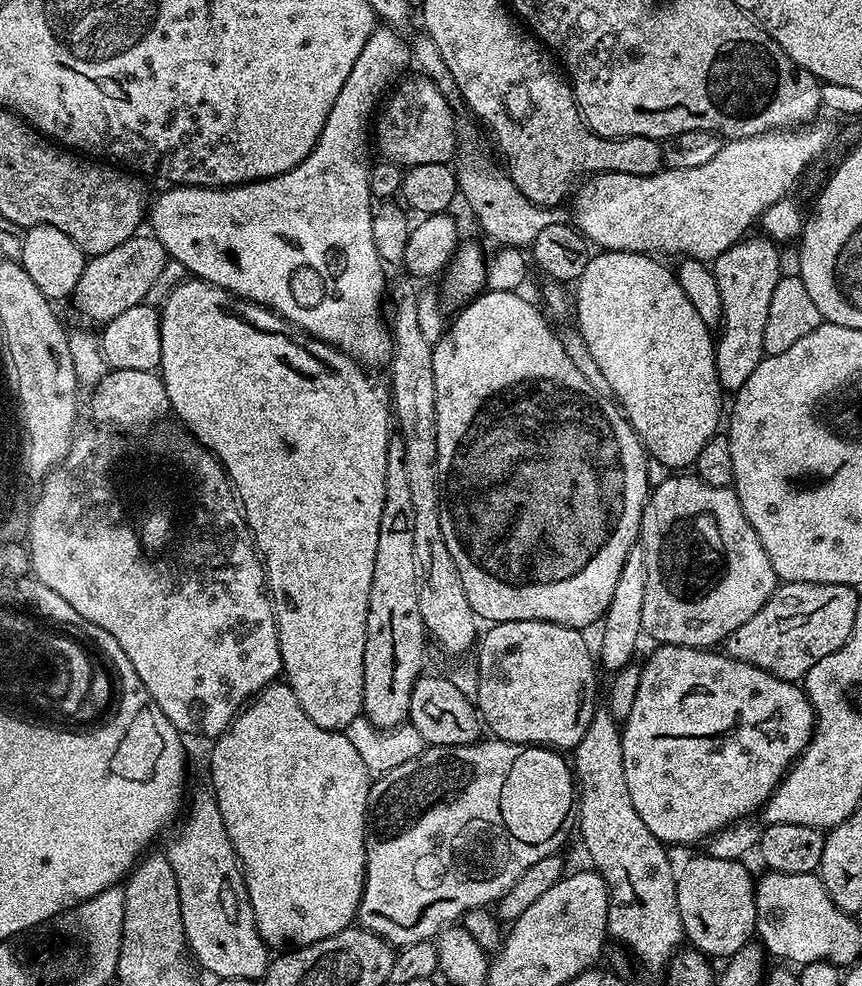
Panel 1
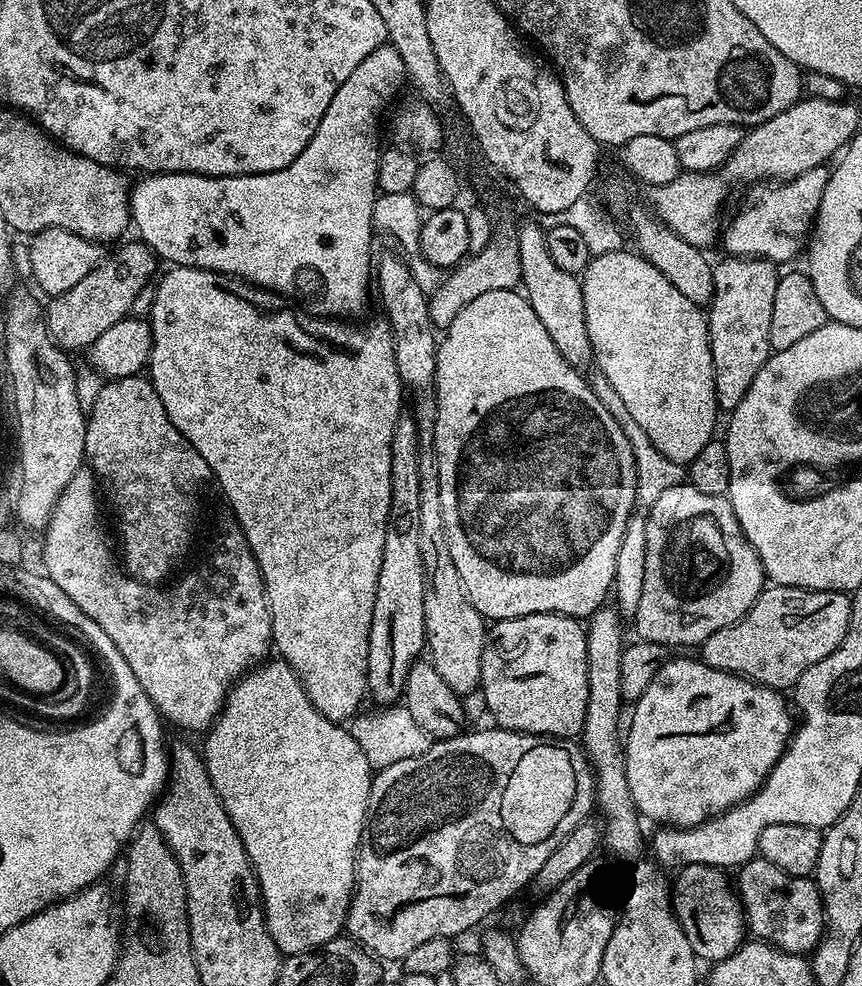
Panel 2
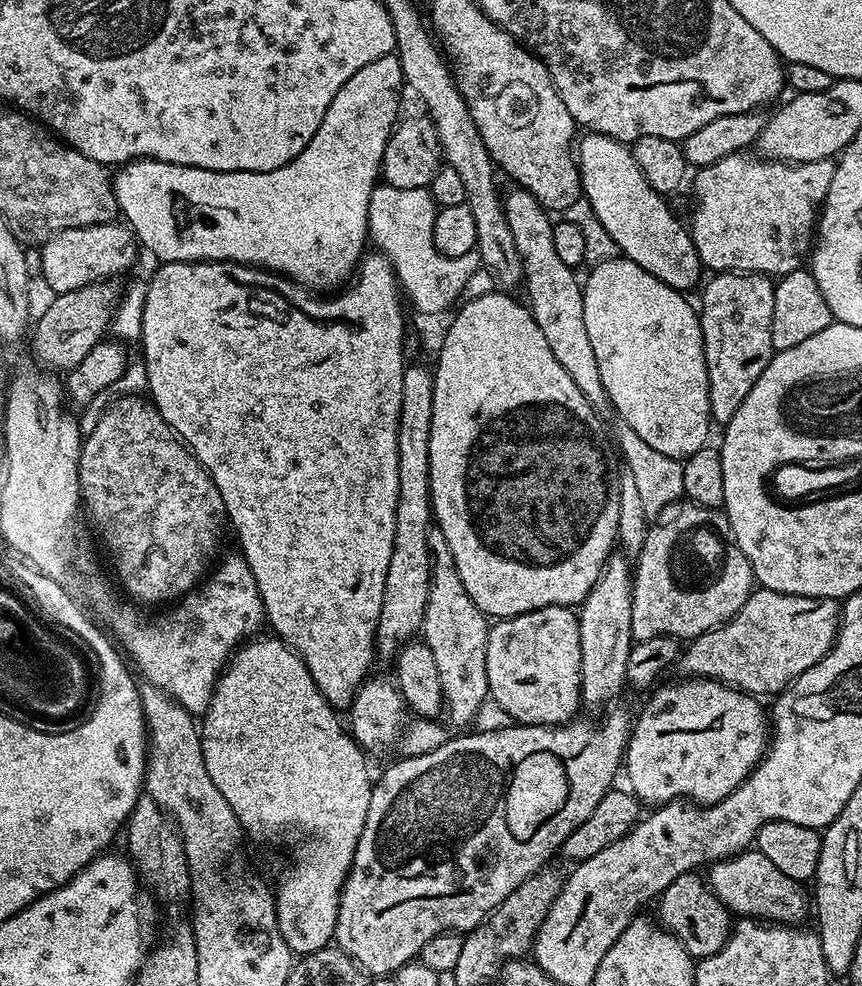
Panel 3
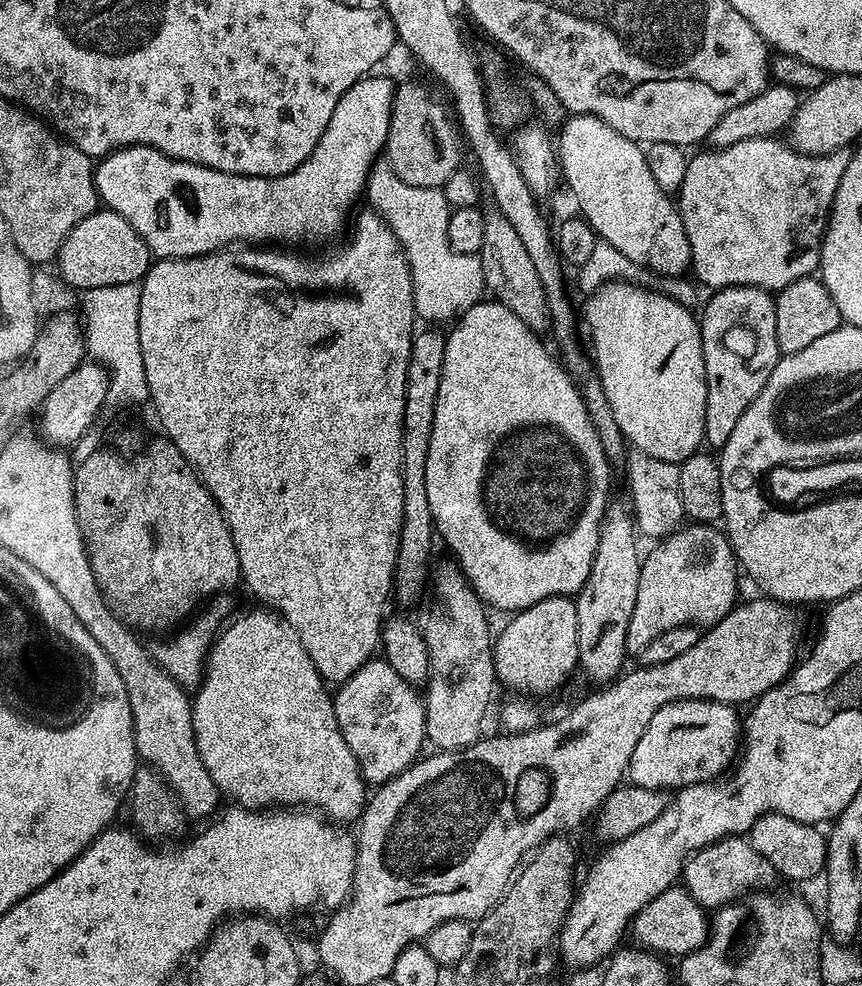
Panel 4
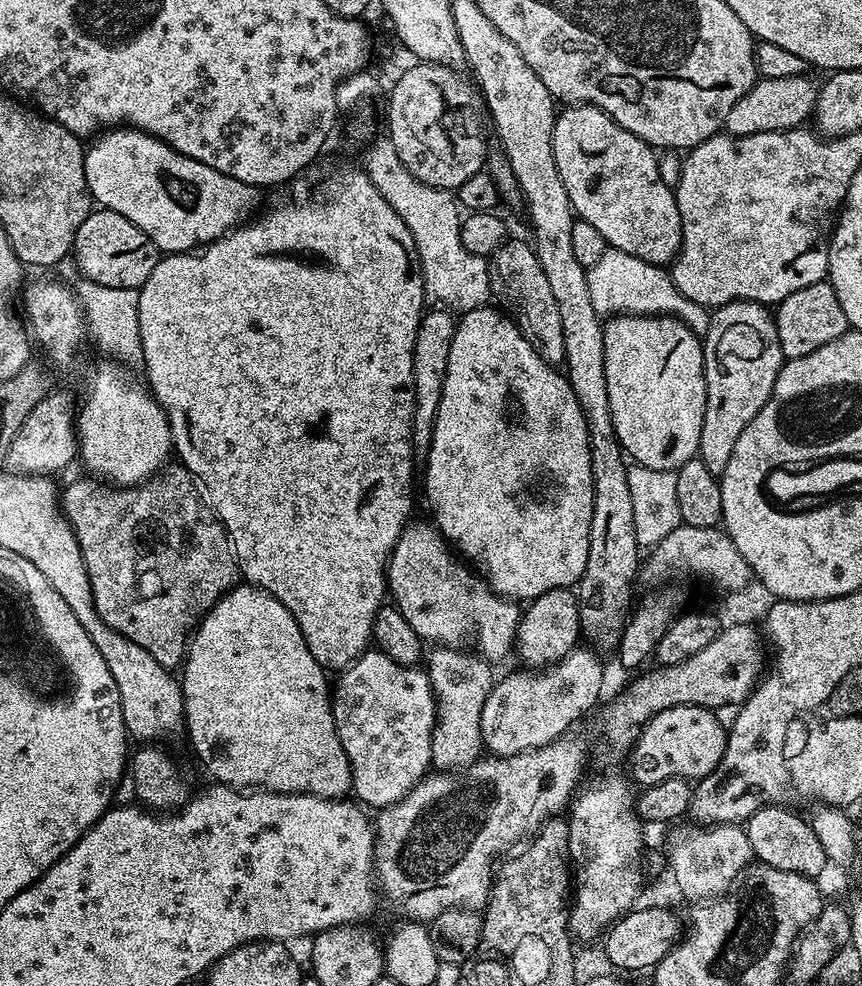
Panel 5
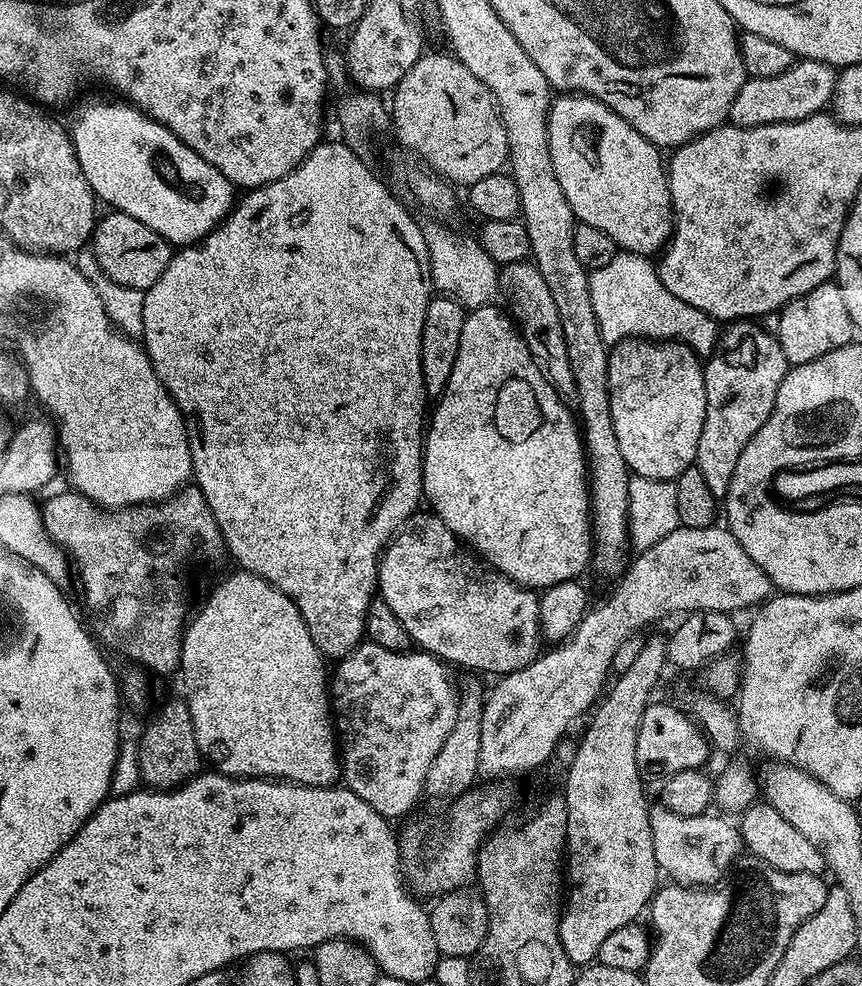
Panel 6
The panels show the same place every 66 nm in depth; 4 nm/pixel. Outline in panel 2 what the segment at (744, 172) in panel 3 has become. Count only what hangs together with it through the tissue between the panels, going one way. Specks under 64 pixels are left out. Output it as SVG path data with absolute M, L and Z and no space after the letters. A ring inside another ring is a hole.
M821 166L815 168L814 170L806 170L806 174L798 174L792 180L786 180L783 182L772 182L769 183L767 186L756 186L751 189L752 192L749 194L748 197L744 200L744 209L741 210L740 213L737 214L736 217L733 218L732 221L727 221L726 227L723 229L722 232L722 244L724 240L724 248L725 253L728 256L750 256L758 260L770 260L773 264L780 266L783 265L783 260L792 260L795 258L796 255L803 253L805 251L806 245L811 237L812 234L812 226L816 223L816 215L818 214L818 206L822 202L822 194L826 190L826 182L828 181L828 174L829 169L827 167Z

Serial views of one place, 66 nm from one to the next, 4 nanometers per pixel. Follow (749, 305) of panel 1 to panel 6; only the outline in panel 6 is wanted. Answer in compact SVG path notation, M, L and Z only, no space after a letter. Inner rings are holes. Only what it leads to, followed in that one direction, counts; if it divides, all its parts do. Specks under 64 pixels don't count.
M751 319L738 320L727 325L728 328L719 333L716 351L707 357L704 364L704 381L706 382L706 422L702 422L702 438L698 438L698 454L696 455L696 463L694 467L700 471L702 478L706 478L706 483L710 485L710 494L714 494L718 498L723 498L730 490L730 478L734 478L734 466L738 466L738 458L742 458L742 450L746 450L746 442L750 442L750 438L754 438L754 434L758 434L758 430L762 430L762 426L766 422L766 418L770 418L770 410L774 410L774 398L778 398L778 386L782 386L782 378L786 378L790 367L786 354L782 354L782 346L778 343L775 335L771 331L768 332L764 328L759 328L759 323L753 322Z

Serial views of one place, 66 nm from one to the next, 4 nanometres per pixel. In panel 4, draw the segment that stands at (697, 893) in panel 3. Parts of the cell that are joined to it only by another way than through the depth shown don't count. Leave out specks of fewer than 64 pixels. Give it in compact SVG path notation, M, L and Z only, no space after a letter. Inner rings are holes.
M684 886L668 888L662 894L658 894L658 898L646 902L646 906L642 906L642 910L630 925L630 936L636 939L633 941L639 947L657 954L669 952L673 958L686 956L702 947L708 940L709 931L709 913Z

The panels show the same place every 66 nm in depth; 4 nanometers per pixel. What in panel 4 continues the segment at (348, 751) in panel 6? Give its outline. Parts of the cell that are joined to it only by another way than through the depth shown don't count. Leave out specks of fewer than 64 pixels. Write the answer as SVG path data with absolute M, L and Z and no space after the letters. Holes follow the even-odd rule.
M383 658L368 660L349 680L335 689L332 705L338 718L338 730L342 730L342 738L346 738L346 746L350 746L350 754L358 762L365 781L372 786L381 786L402 774L411 764L421 759L420 747L425 747L424 735L424 696L417 685L406 682Z

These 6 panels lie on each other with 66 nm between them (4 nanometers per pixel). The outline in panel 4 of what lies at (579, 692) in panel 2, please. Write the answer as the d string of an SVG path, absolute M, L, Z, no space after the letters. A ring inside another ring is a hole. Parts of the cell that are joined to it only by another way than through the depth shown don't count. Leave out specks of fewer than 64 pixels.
M551 596L529 608L522 608L511 617L494 640L492 657L496 667L496 678L501 685L513 688L513 693L523 694L528 698L544 696L555 688L560 688L568 680L572 671L577 671L580 663L578 654L578 610L576 602L570 596Z

